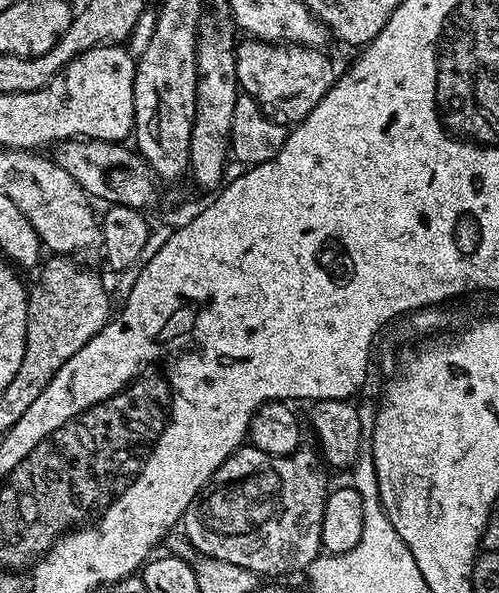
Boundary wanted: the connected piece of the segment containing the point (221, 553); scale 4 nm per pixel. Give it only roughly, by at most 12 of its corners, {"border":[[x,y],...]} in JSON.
{"border":[[242,445],[183,516],[258,577],[322,554],[316,450]]}

